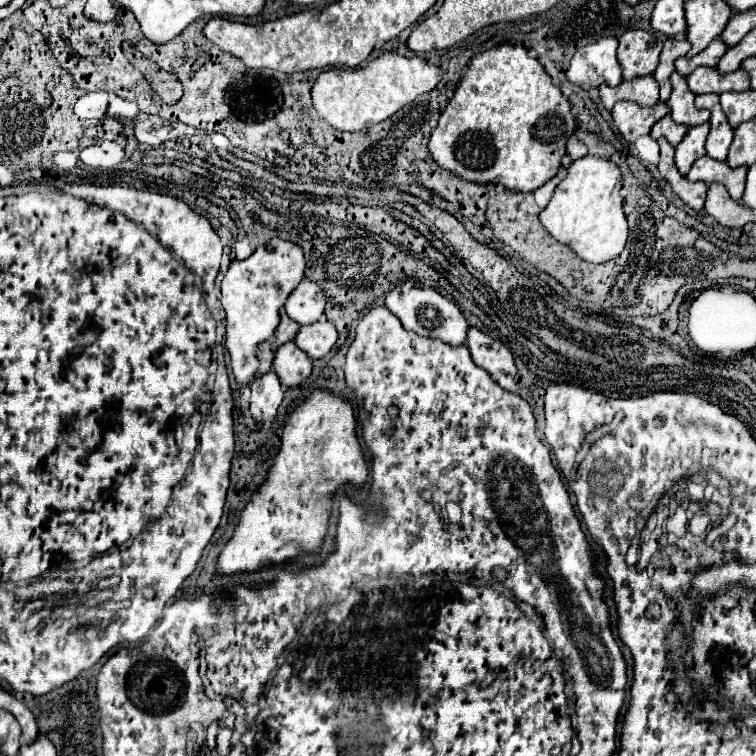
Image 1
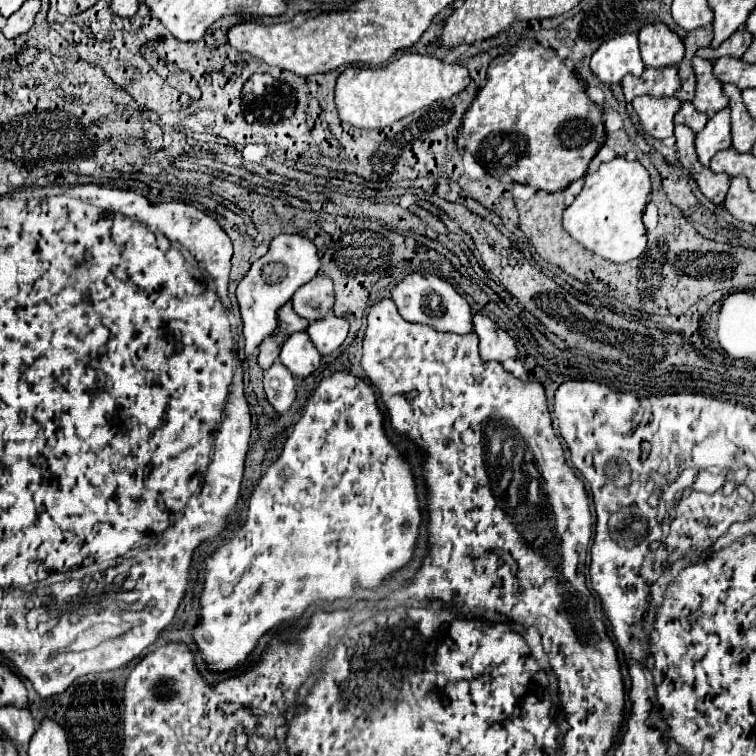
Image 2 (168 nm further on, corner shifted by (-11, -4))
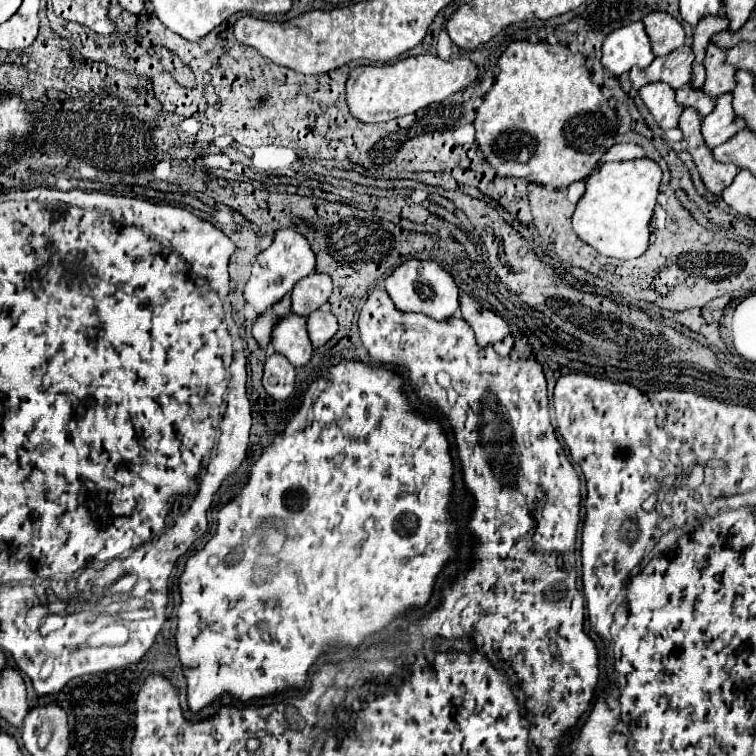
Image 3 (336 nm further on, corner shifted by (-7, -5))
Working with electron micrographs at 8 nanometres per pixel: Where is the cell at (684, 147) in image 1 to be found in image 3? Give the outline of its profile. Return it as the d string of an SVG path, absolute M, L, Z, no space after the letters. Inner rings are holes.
M724 93L716 99L714 111L702 119L702 137L710 149L734 137L744 129L744 121L732 111L732 93Z

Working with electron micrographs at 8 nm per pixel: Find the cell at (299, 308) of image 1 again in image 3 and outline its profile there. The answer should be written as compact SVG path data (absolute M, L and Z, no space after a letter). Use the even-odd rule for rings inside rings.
M310 273L300 279L292 289L292 313L308 317L318 311L332 295L332 281L328 275Z

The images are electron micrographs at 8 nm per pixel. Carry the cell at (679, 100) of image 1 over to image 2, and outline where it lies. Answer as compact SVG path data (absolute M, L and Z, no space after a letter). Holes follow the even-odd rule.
M694 56L694 72L696 72L696 98L694 98L694 106L700 112L718 112L720 108L728 106L728 96L722 92L722 82L714 76L712 60Z

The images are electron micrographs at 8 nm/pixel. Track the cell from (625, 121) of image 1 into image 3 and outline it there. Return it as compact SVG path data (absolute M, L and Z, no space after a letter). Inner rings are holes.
M664 83L644 85L640 89L640 97L662 131L670 131L678 125L682 107L676 103L674 89L670 85L664 85Z

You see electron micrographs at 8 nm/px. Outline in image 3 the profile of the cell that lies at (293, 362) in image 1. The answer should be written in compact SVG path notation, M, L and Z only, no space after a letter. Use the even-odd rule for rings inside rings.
M290 313L272 331L272 347L276 353L288 357L294 367L310 363L312 345L306 331L306 317Z

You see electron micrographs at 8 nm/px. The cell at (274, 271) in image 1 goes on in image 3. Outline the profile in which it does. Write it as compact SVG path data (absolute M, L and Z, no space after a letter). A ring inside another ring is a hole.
M280 229L272 245L256 257L256 263L252 265L252 275L244 287L244 299L260 317L272 305L276 305L276 301L280 301L286 293L290 293L296 281L304 279L312 271L314 271L314 253L306 237L302 237L294 229Z

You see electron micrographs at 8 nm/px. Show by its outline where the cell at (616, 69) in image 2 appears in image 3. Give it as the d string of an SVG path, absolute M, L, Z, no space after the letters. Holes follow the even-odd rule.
M632 23L624 29L612 31L602 45L602 67L612 75L628 73L634 65L646 69L654 55L650 49L650 39L644 31L644 23Z

